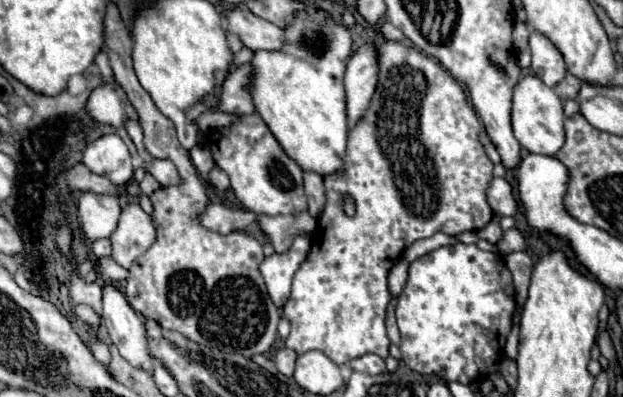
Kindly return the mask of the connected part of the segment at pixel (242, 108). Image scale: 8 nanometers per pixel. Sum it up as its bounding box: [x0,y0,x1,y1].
[220,65,256,115]

